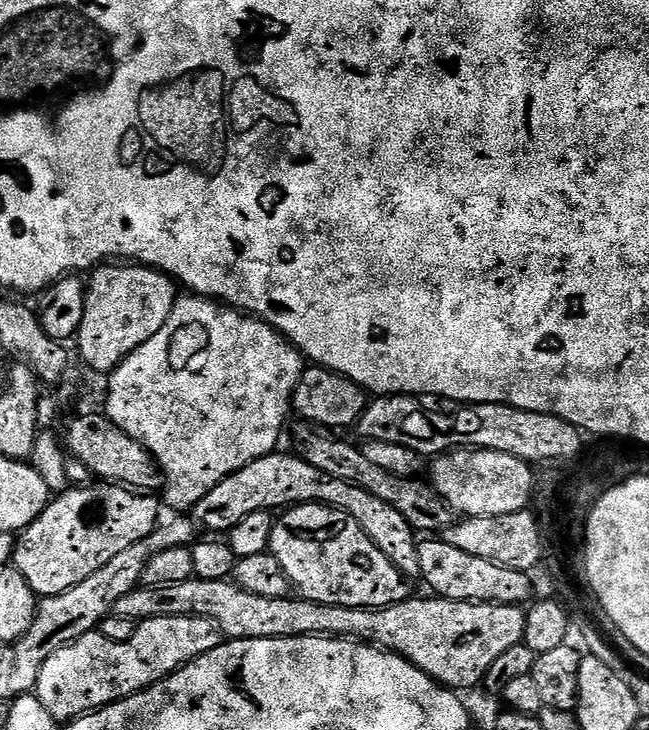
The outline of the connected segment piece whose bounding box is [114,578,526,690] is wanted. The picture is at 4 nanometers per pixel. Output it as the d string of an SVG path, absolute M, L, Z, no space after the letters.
M195 578L186 582L174 582L173 584L163 584L162 586L154 586L149 588L141 586L132 592L126 594L124 598L118 598L114 609L115 615L125 616L137 622L153 620L158 616L206 616L209 620L216 623L217 629L227 639L230 640L257 640L258 638L286 638L287 636L335 636L337 638L355 638L361 642L367 642L373 646L379 646L387 651L396 652L405 660L412 661L413 664L419 666L427 676L431 676L445 688L453 690L461 690L460 688L472 688L476 683L483 681L488 675L490 666L494 666L497 658L502 658L502 654L506 654L506 650L510 650L510 646L518 646L524 639L524 627L526 626L526 618L524 617L525 609L515 604L490 604L487 602L477 602L474 600L445 600L443 598L431 598L432 600L415 600L409 598L403 600L401 604L389 604L387 608L347 608L346 606L338 606L337 604L319 604L313 600L305 600L303 598L295 598L292 600L291 595L282 598L264 598L262 594L252 594L250 590L242 590L231 579L227 580L197 580Z

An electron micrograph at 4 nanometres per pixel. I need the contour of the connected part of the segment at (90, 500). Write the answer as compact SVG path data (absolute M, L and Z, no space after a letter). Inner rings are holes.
M89 482L83 486L69 487L44 507L42 514L29 528L19 533L18 543L14 548L15 568L22 574L22 578L26 578L26 582L30 582L40 598L62 594L78 586L78 582L86 582L86 578L90 578L90 574L98 574L98 570L102 570L102 566L106 566L110 558L118 558L118 554L126 550L126 546L142 542L142 538L155 530L161 519L162 504L157 497L156 501L152 496L155 495L111 482Z

